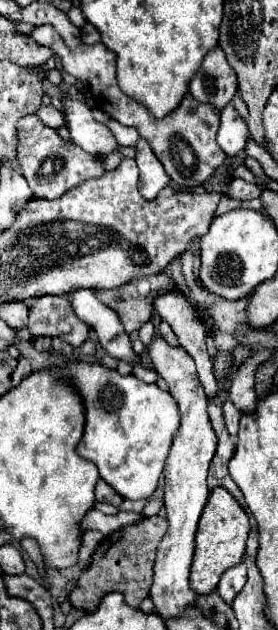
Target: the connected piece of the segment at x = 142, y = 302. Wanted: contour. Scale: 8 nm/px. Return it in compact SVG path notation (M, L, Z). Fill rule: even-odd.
M159 273L135 277L115 291L95 291L95 295L119 315L125 331L131 333L153 317L153 297L167 289L175 289L175 283Z

